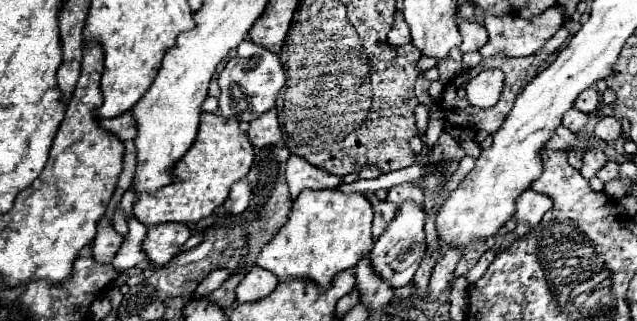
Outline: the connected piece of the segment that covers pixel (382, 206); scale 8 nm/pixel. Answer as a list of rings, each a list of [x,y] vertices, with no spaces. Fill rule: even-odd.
[[[365,193],[367,195],[367,199],[371,201],[371,205],[373,205],[373,209],[375,209],[375,219],[373,219],[373,237],[375,239],[379,239],[381,237],[381,233],[383,233],[383,229],[387,229],[387,225],[395,219],[395,213],[397,213],[397,207],[393,205],[393,203],[389,203],[389,201],[379,201],[377,197],[375,197],[375,193]]]

